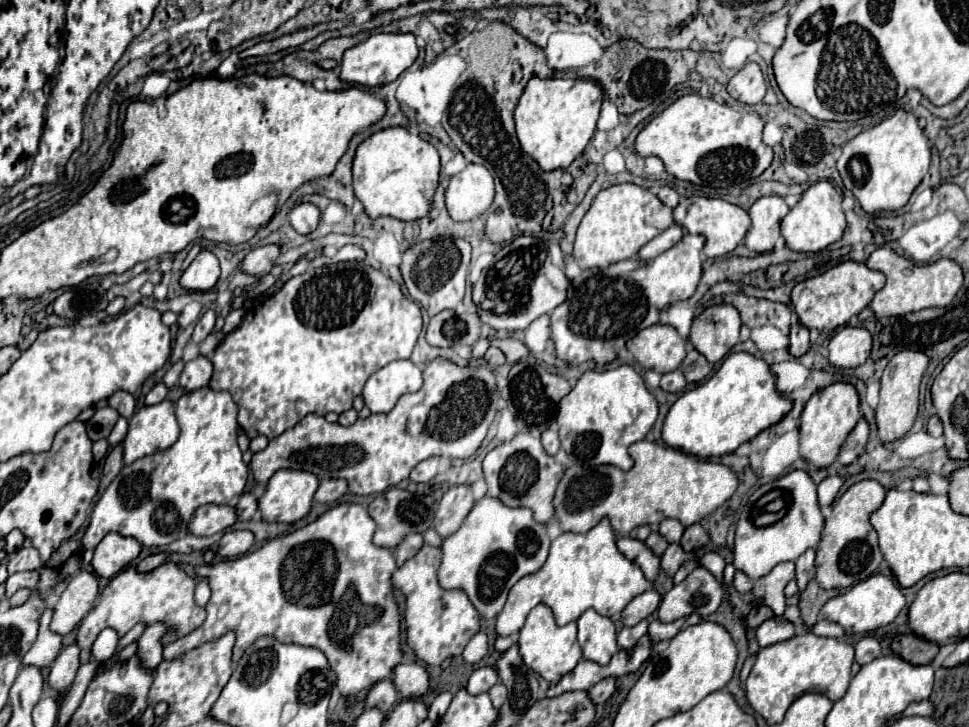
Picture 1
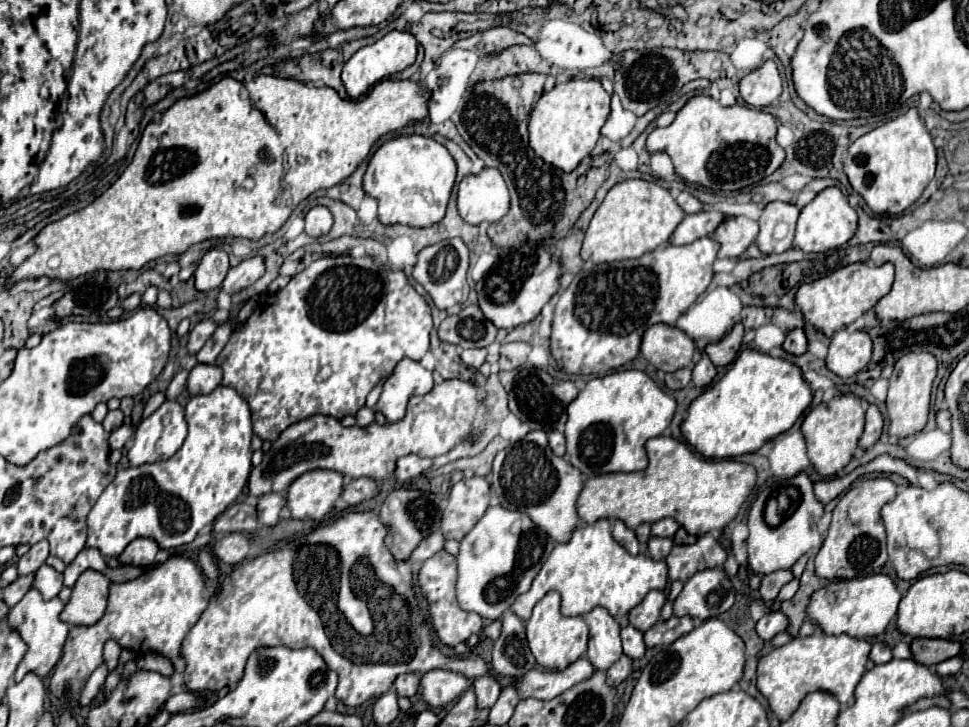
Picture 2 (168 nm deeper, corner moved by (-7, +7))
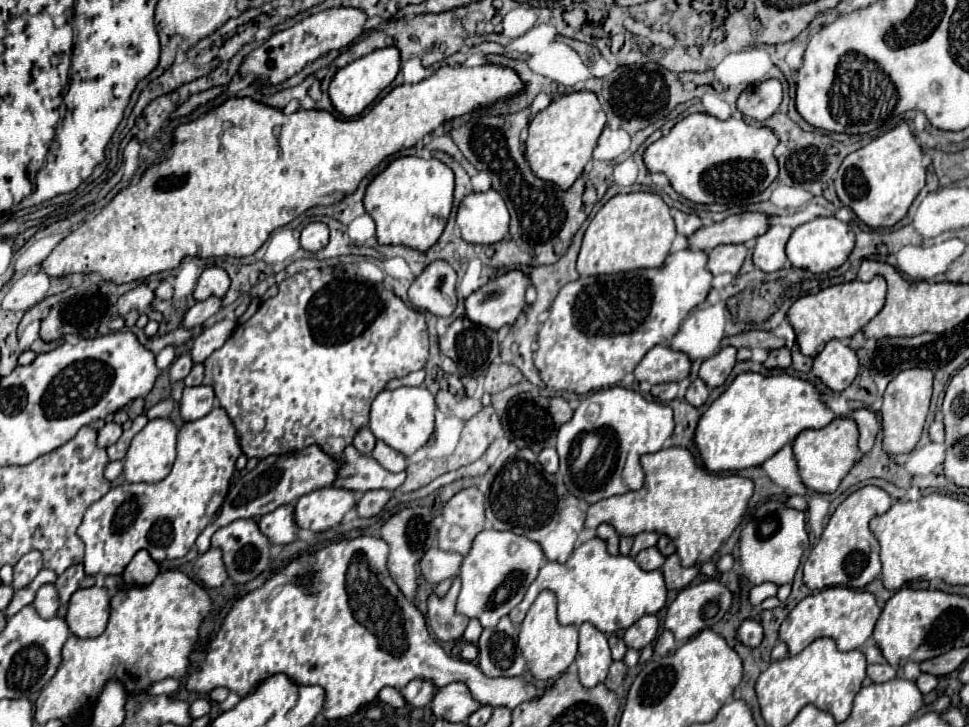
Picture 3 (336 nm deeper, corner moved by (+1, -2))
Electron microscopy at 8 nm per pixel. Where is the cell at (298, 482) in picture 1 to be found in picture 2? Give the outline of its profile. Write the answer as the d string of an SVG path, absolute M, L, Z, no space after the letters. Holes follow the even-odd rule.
M330 469L306 471L286 489L286 509L292 519L320 521L342 493L342 475Z

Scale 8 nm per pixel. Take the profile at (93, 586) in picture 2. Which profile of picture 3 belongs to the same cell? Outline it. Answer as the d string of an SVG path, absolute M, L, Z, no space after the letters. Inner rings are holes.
M106 588L76 590L68 604L66 622L74 636L96 638L106 630L110 616L110 594Z

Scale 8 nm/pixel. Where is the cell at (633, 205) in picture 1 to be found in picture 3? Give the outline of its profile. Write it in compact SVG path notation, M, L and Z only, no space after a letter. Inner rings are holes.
M652 192L618 194L610 198L590 220L578 254L578 274L582 278L596 274L618 274L638 268L658 268L666 260L676 238L674 220L668 204Z

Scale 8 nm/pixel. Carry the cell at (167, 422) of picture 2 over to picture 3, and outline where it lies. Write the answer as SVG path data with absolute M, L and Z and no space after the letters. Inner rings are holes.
M158 418L150 420L142 432L138 432L132 438L132 444L128 448L128 454L124 458L124 478L130 484L136 482L160 482L170 474L174 458L176 458L176 436L178 428L172 424L170 418Z

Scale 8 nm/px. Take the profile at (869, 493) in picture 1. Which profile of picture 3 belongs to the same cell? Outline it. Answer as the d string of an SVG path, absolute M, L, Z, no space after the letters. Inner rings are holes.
M866 486L850 494L832 514L828 526L824 528L818 544L812 548L808 560L804 562L804 584L810 590L824 590L830 586L848 586L848 588L864 588L880 574L880 558L878 558L878 540L872 536L868 522L890 510L892 498L876 486Z

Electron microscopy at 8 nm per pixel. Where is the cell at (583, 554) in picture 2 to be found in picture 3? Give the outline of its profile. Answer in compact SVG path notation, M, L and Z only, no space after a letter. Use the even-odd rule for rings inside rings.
M592 538L578 546L568 562L548 562L544 568L540 568L524 600L510 612L510 620L516 628L522 624L528 608L542 590L552 590L556 594L560 624L580 626L584 622L590 622L604 634L612 634L622 628L626 630L642 616L656 614L666 604L666 584L662 570L646 572L630 556L610 556L606 542L602 542L600 538Z

